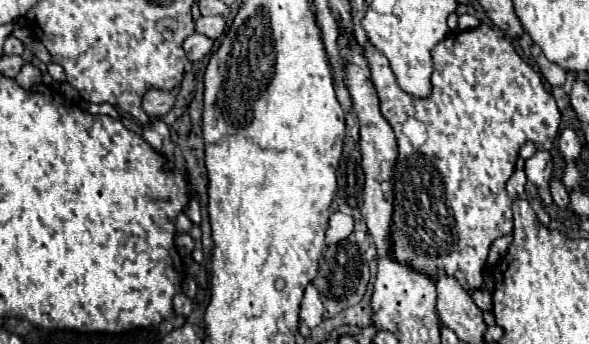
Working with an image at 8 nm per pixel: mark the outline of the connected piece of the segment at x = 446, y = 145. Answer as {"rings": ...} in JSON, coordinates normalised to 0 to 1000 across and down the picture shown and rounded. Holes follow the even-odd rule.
{"rings":[[[817,70],[806,87],[766,93],[735,140],[735,267],[722,291],[701,285],[677,256],[657,169],[640,140],[623,128],[620,163],[630,192],[630,233],[643,273],[647,331],[664,360],[677,424],[677,453],[667,488],[671,616],[664,628],[671,756],[677,756],[677,767],[698,767],[698,779],[711,779],[711,791],[725,791],[732,808],[756,791],[793,849],[810,843],[820,826],[820,773],[827,762],[830,715],[840,692],[871,674],[868,581],[857,535],[874,494],[881,430],[885,419],[905,413],[912,436],[932,436],[949,384],[952,326],[946,320],[939,279],[925,262],[919,221],[885,174],[871,128],[851,93],[827,70]],[[698,337],[725,360],[728,401],[715,430],[701,430],[694,401],[681,384],[684,355]]]}

